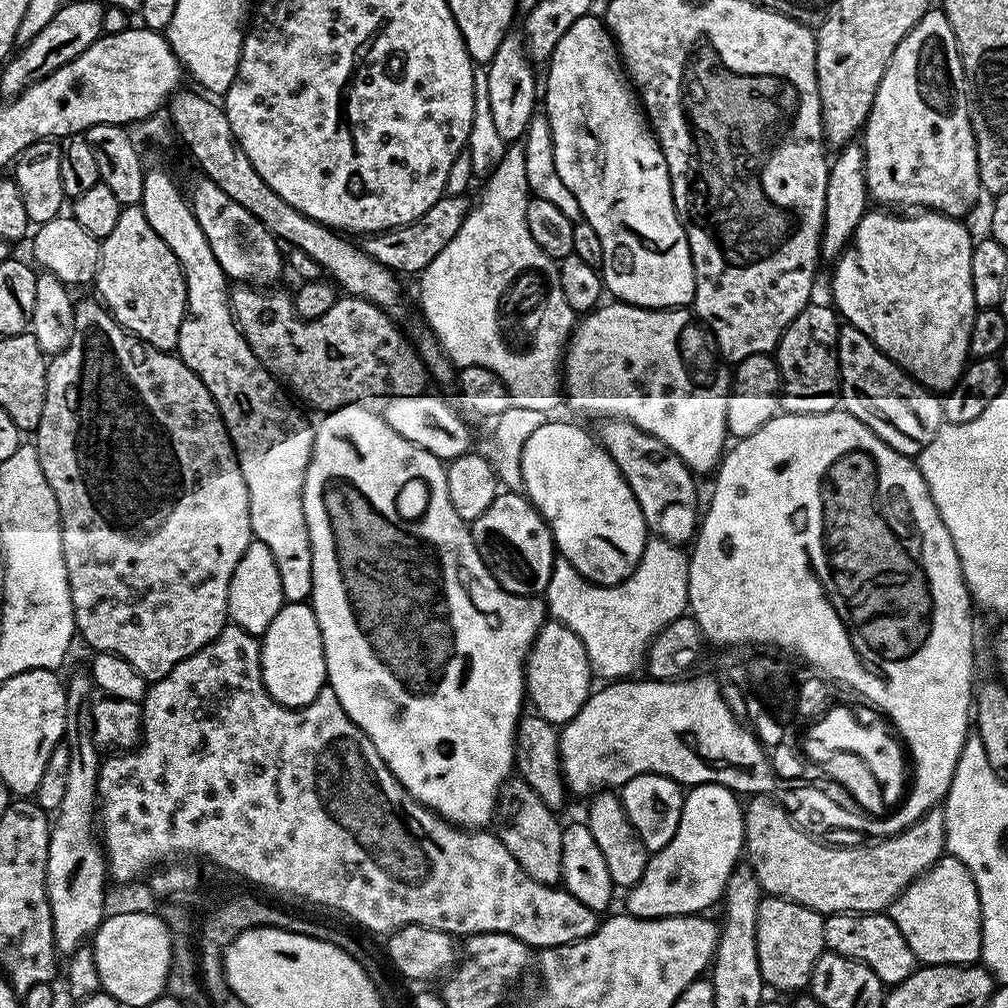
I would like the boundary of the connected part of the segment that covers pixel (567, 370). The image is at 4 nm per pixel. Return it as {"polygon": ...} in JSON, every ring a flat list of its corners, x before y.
{"polygon":[[623,302,601,303,592,309,577,323,566,347,562,352,562,388,565,393,569,392,568,404,580,416,600,416,599,418,619,418,628,421,629,424,638,426,646,434,658,438,678,458,682,458,684,465,694,474,700,472,711,473,719,465,726,452,726,443,729,439,728,427,726,426,726,402,728,398,716,396,716,392,692,392,688,384,684,384,684,372,680,372,680,360,676,360,676,331,680,329,680,324,684,324,684,316,688,313,687,307,682,308,639,308,633,304]]}

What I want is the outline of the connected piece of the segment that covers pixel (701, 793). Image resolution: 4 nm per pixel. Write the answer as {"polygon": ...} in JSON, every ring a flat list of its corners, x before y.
{"polygon":[[721,784,693,785,685,793,674,838,649,857,642,878,625,893,629,915,643,920,697,915,723,897,726,882,745,847,744,808,735,796]]}

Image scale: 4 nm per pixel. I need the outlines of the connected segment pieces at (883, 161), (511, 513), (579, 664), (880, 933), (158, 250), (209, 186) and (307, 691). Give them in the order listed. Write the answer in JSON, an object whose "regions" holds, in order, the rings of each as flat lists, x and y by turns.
{"regions":[[[929,10,917,24,902,38,898,50,894,50,894,58,886,66,886,74,882,74,882,82,878,86,878,94,872,103,868,121,862,129,862,147,864,150,864,177,868,187,869,197,876,200,880,206,895,206,900,210,931,210,941,212,944,216,957,218,967,217,967,212,976,204,976,199,982,196,980,175,978,174,978,150,976,149,976,135,972,133,972,123,968,117,968,97,964,83,964,71,960,61,960,51,956,49,954,30,950,30,950,22,943,11]],[[497,491,494,502,486,506,478,519,471,521,472,537,482,562,506,591,515,596,540,596,547,589,552,573,552,531,527,495,517,492]],[[546,622,536,636,532,649,528,651,528,659,524,670,526,696,533,704,535,715,546,718,552,724,563,726,571,722,574,714,582,710,594,691,594,673,586,646,565,624]],[[832,914,824,922,824,946,827,951,837,952,851,960,866,965,886,986,900,984,916,971,918,961,910,950,902,930,894,926,887,914]],[[121,207,114,230,103,237,95,288,95,295,126,331,133,332,159,352,175,349,184,309,188,307,184,275,170,246,166,246,166,242,154,234,154,226,146,222,143,207]],[[199,179,193,182,190,191,192,213,198,218,198,226,202,226,202,234,206,234,206,242,210,242,210,250,214,250,214,258,218,258,224,275,229,281,244,286,272,286,268,284,274,283,284,272,284,256,276,237,246,210,246,206,238,206,213,180]],[[288,602,278,610,274,622,270,622,270,626,260,640,260,669,266,690,282,706,301,708,314,702,314,698,318,698,320,691,326,687,328,671,326,670,322,634,316,621,316,611,312,609,311,603]]]}

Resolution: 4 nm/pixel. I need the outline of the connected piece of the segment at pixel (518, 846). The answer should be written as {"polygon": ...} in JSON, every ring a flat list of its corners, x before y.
{"polygon":[[509,778,504,781,496,799,496,815,494,817,494,834,514,854,514,862,534,882,551,884,561,883,562,874,562,834,564,828,556,821,557,813,530,790,526,781,519,778]]}

